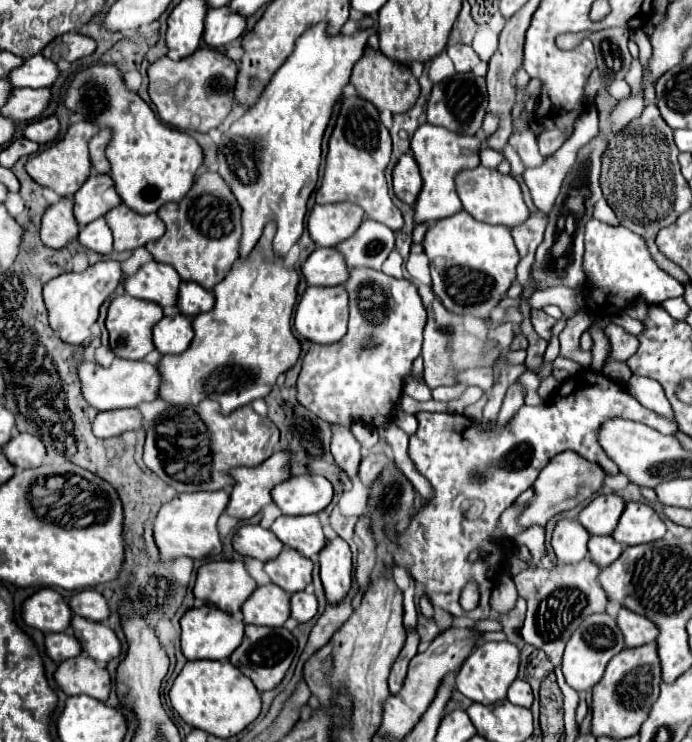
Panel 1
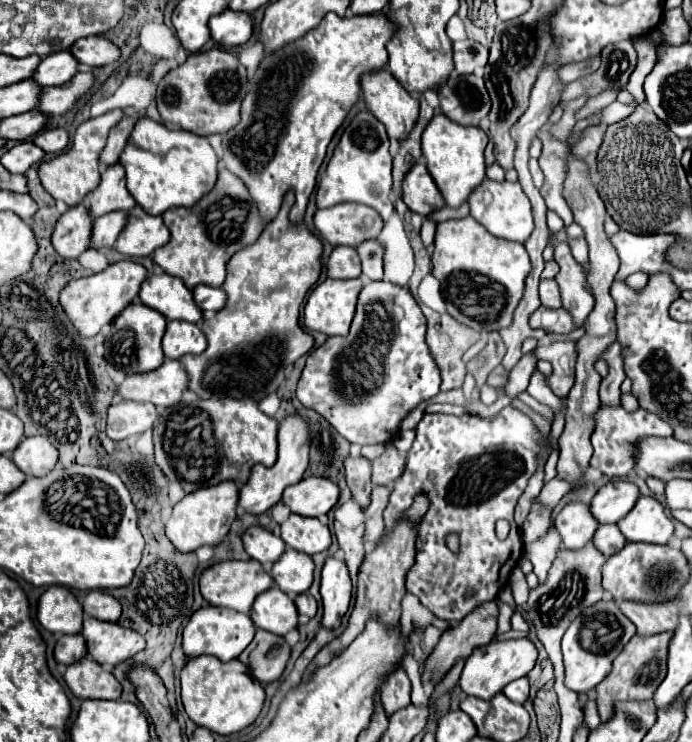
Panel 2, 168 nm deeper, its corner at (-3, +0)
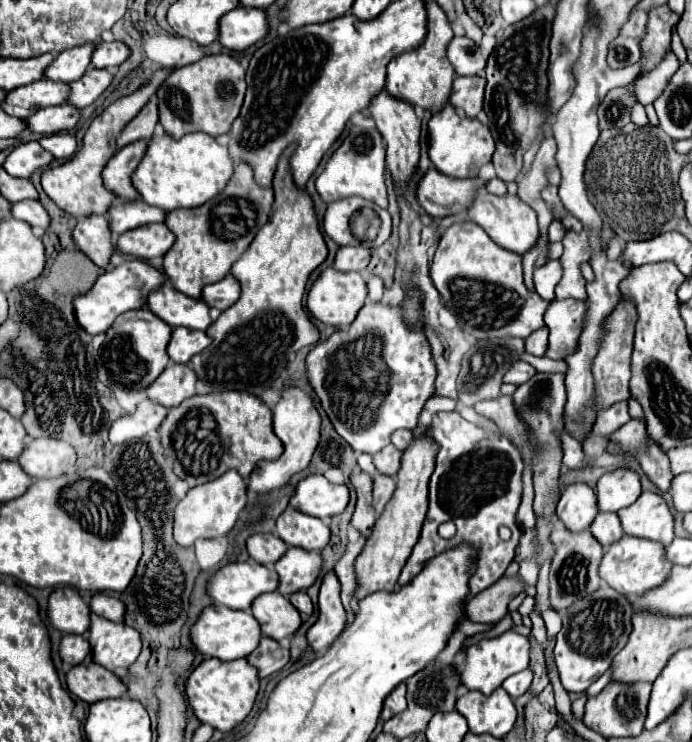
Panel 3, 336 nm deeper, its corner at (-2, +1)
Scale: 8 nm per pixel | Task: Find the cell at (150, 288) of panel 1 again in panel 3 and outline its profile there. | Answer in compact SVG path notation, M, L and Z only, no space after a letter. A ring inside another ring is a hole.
M163 284L149 294L149 310L171 328L185 326L193 330L207 330L213 322L209 316L209 308L203 300L189 298L175 290L171 284Z

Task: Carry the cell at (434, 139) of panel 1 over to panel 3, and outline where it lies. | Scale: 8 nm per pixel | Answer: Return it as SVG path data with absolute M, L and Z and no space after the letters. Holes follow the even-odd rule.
M445 104L441 112L431 116L427 126L429 126L429 158L439 172L453 178L475 178L479 174L479 168L491 162L495 142L489 128L481 124L477 118L459 116L451 104Z

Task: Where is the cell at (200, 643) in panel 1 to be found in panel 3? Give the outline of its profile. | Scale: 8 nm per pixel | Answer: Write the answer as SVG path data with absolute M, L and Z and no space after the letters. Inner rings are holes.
M213 604L205 608L191 628L191 642L205 658L219 658L219 660L237 660L251 654L261 640L259 622L253 618L249 610L231 610L223 604Z

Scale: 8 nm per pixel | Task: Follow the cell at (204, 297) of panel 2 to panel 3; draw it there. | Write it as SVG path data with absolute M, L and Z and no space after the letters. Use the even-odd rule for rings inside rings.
M227 274L225 280L219 280L215 284L209 284L203 288L203 302L209 306L215 306L219 310L227 310L231 304L235 304L241 296L241 286L233 278L233 274Z

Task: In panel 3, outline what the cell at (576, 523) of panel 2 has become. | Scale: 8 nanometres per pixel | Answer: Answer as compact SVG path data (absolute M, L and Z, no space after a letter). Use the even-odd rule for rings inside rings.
M577 482L577 484L569 484L561 492L561 498L557 504L557 516L561 518L567 530L571 532L587 530L597 514L599 514L597 494L591 486Z

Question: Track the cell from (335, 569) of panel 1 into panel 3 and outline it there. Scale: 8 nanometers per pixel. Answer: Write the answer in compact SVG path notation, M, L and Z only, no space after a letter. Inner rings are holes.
M329 572L323 578L321 590L319 590L319 618L307 632L311 650L317 656L323 654L333 644L333 640L343 632L345 622L347 622L345 608L339 600L339 580L335 572Z

